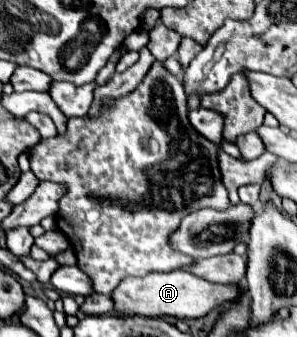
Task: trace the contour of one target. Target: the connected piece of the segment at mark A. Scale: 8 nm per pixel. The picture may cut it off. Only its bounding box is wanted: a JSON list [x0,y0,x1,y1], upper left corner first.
[112,271,238,319]

